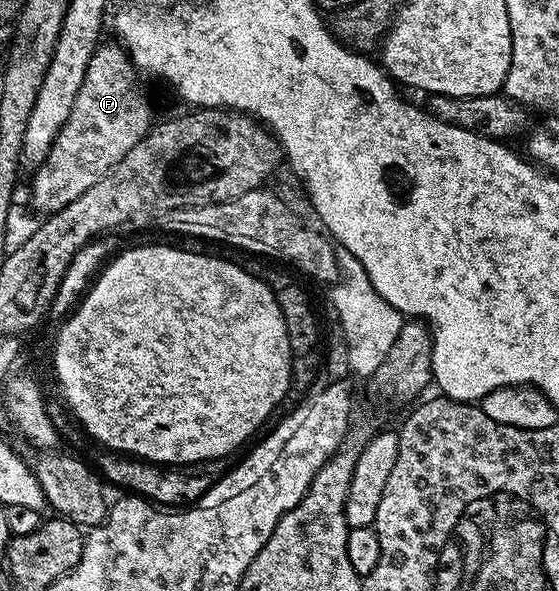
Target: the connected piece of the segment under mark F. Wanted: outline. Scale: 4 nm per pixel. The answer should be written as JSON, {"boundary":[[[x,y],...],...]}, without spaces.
{"boundary":[[[98,44],[93,50],[87,63],[85,78],[79,87],[79,95],[75,95],[75,107],[71,107],[71,115],[67,115],[67,121],[63,123],[51,151],[47,151],[45,161],[32,170],[33,190],[29,197],[35,208],[42,209],[42,214],[48,215],[67,207],[67,203],[79,199],[79,195],[83,195],[87,187],[95,187],[95,183],[99,183],[103,175],[110,173],[119,159],[123,159],[123,155],[127,155],[127,151],[131,151],[131,147],[135,147],[135,143],[139,143],[139,139],[143,139],[154,124],[153,109],[137,86],[137,66],[120,44],[105,44]]]}

